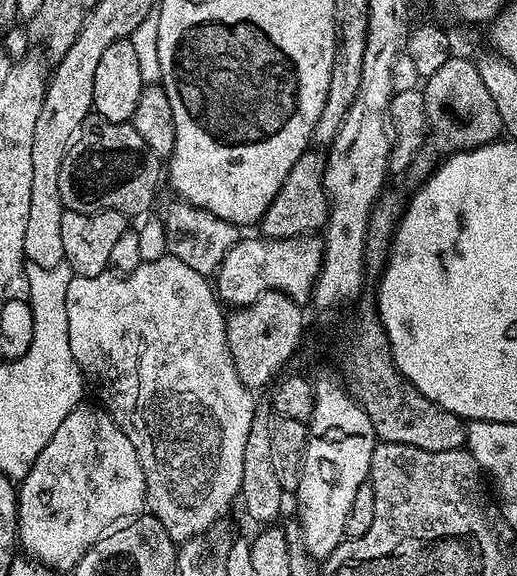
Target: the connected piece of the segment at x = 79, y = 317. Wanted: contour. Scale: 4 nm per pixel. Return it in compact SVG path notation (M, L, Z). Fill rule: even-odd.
M163 256L159 260L141 261L130 274L124 276L117 272L106 272L86 278L74 276L71 284L67 284L67 332L71 336L71 356L75 356L86 379L92 385L93 382L97 385L102 398L100 401L107 407L115 424L119 424L123 436L127 436L127 440L135 444L135 452L139 456L139 464L143 468L145 477L145 504L148 513L156 516L159 524L167 528L171 540L178 544L205 536L205 533L232 508L233 502L235 506L241 492L243 448L247 445L247 432L251 432L251 420L255 413L253 407L255 394L246 388L243 380L239 380L239 372L235 372L225 331L226 317L226 311L210 279L204 274L195 272L195 268L187 268L187 264L183 264L183 260L178 258Z

